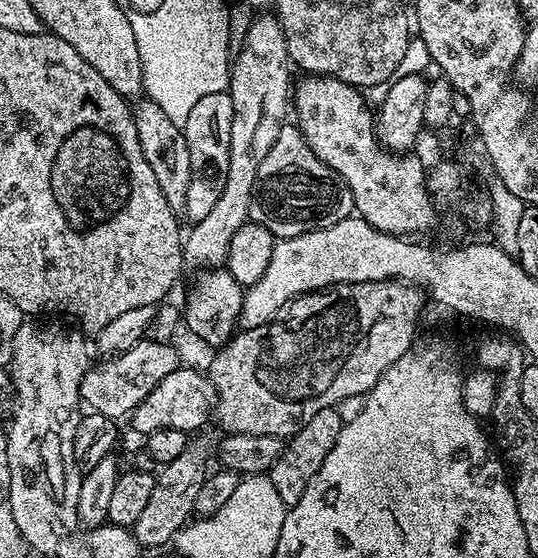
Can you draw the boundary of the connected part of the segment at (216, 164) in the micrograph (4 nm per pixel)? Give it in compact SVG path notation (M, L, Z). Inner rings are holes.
M220 91L199 100L182 125L186 148L190 150L190 188L186 188L186 204L183 209L183 213L188 214L189 223L206 220L214 204L218 204L222 190L226 188L227 173L230 172L231 123L232 95Z

